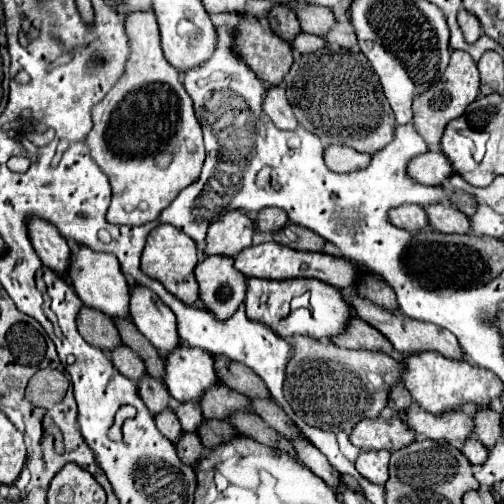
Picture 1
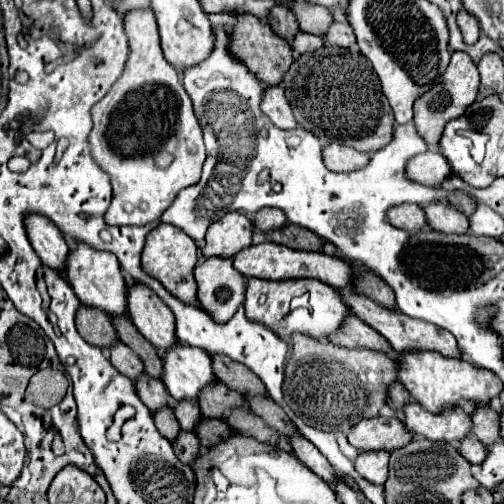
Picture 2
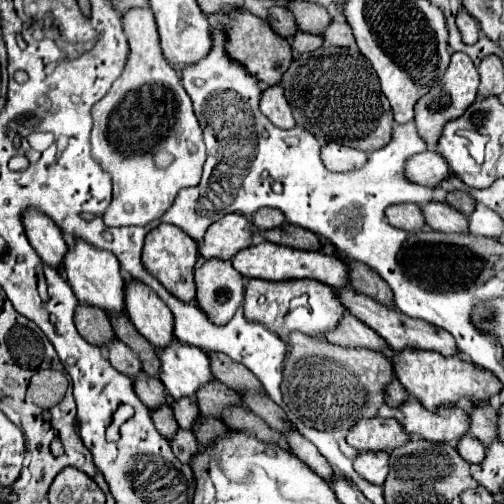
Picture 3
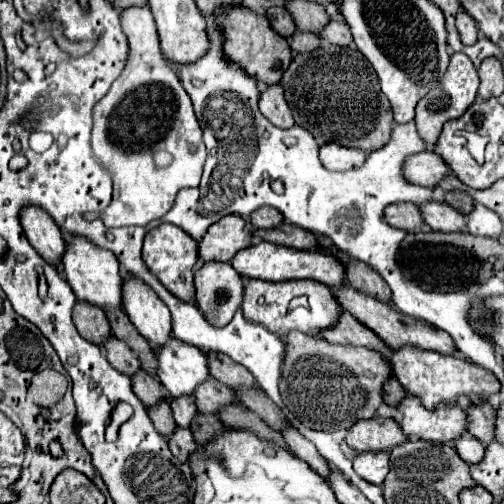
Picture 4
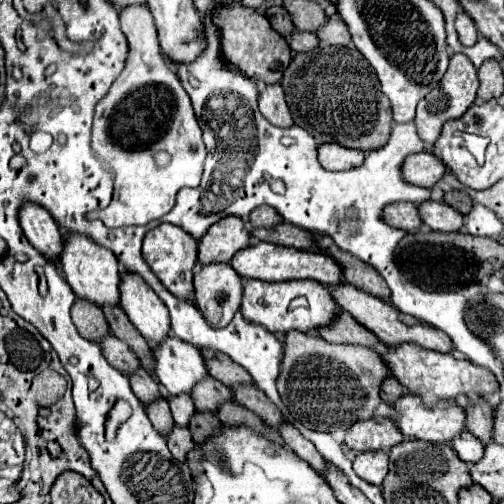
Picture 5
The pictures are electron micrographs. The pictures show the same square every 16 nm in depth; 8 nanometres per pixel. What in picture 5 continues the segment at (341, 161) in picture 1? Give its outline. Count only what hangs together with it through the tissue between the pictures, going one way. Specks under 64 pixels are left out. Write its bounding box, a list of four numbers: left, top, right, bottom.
[318,144,364,170]

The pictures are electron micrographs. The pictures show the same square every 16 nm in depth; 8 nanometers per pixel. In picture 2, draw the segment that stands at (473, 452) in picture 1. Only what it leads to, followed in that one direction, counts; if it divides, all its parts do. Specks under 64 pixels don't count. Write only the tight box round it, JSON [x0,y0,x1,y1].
[460,434,488,464]

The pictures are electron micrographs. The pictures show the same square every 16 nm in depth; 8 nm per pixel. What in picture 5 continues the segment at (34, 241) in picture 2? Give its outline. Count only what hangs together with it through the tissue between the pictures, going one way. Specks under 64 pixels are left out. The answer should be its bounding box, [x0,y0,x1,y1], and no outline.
[20,204,64,264]

